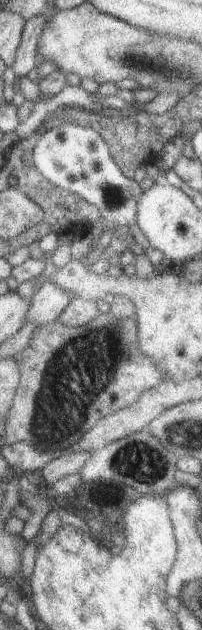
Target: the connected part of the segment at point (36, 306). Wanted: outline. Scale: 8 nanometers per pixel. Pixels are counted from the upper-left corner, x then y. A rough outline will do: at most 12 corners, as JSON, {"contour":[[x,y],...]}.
{"contour":[[45,281],[33,292],[23,323],[56,320],[71,298]]}

